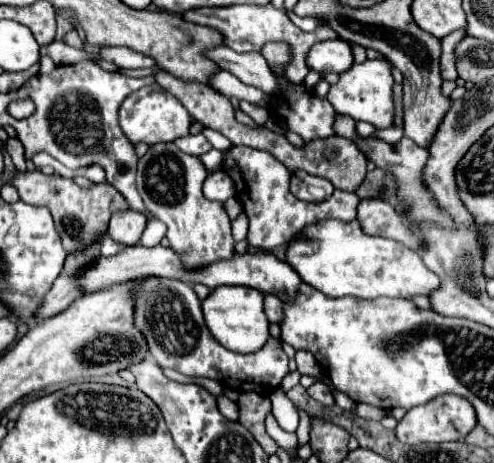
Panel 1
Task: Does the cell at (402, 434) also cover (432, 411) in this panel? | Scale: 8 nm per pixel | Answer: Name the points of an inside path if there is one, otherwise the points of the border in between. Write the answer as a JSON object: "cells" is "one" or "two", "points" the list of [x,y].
{"cells":"one","points":[[416,424]]}

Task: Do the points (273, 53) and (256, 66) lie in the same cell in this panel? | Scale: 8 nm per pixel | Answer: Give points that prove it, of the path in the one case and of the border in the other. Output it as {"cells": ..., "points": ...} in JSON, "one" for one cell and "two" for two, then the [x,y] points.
{"cells":"two","points":[[260,52],[263,55],[263,58],[267,61],[267,64],[269,65],[271,72],[274,72],[277,76],[280,76],[280,79],[282,81]]}

